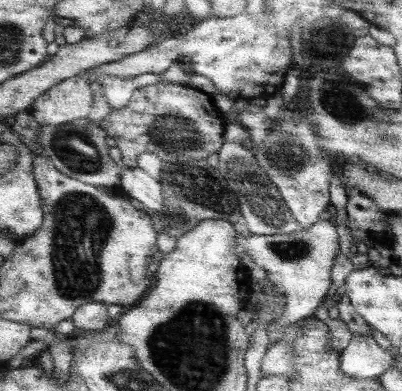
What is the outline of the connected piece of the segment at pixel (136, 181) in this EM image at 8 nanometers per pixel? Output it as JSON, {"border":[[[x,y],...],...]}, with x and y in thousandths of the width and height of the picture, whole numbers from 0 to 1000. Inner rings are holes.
{"border":[[[316,430],[301,440],[296,478],[343,512],[371,547],[400,547],[410,504],[405,478],[386,450],[346,430]]]}

